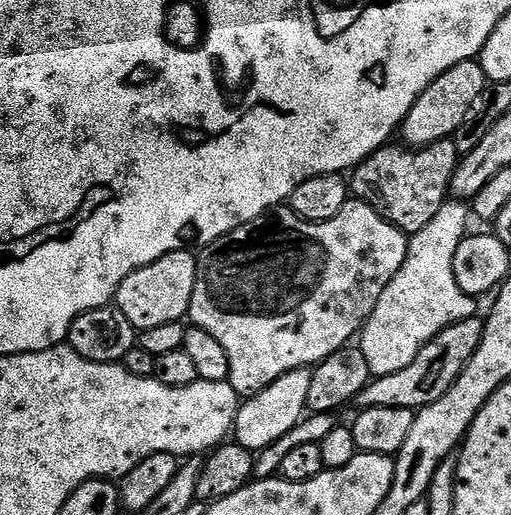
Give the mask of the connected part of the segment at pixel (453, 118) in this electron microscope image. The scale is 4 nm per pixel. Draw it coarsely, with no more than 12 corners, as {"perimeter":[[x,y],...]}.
{"perimeter":[[478,61],[453,65],[421,93],[401,128],[418,149],[451,139],[481,97]]}

